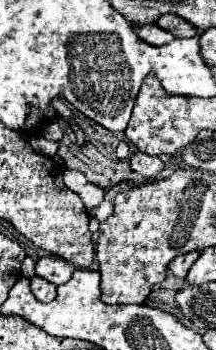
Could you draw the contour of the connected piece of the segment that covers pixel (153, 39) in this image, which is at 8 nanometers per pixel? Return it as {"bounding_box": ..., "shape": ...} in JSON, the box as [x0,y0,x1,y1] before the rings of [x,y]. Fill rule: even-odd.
{"bounding_box":[136,25,174,47],"shape":[[[142,25],[142,27],[136,29],[136,35],[140,35],[140,39],[144,39],[144,43],[156,45],[156,47],[166,45],[166,43],[170,43],[170,41],[174,39],[172,33],[160,29],[160,27],[156,27],[156,25]]]}

